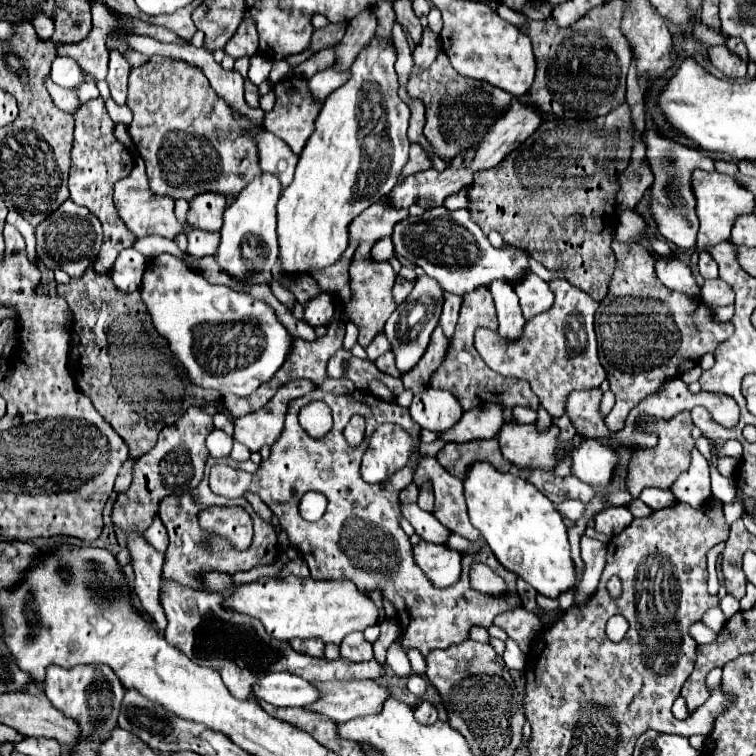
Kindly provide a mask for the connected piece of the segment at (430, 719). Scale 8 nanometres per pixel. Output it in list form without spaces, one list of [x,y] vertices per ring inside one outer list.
[[[425,700],[417,710],[415,710],[415,720],[419,724],[433,724],[437,720],[437,710]]]

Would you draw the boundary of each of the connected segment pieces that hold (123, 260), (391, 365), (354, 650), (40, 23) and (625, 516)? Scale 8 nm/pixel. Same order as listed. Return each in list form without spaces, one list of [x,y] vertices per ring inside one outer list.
[[[127,248],[119,254],[109,276],[121,292],[135,292],[141,288],[143,270],[147,270],[147,258],[135,248]]]
[[[387,352],[387,354],[379,356],[377,362],[375,362],[375,366],[379,368],[379,372],[383,372],[383,374],[387,374],[387,376],[399,376],[399,370],[397,370],[397,366],[395,366],[395,356],[393,356],[393,352]]]
[[[361,632],[347,634],[339,644],[339,656],[351,662],[365,662],[373,658],[373,646],[363,638]]]
[[[39,14],[39,16],[35,16],[31,20],[31,24],[33,24],[33,28],[35,28],[39,38],[51,38],[51,34],[53,34],[53,20],[49,16]]]
[[[607,508],[607,510],[601,510],[593,522],[595,522],[593,528],[597,532],[615,536],[633,522],[633,516],[627,508]]]

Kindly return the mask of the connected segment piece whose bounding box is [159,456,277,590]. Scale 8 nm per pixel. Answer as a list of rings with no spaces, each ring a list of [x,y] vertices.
[[[231,456],[227,458],[207,458],[205,462],[205,478],[201,480],[201,484],[197,486],[197,498],[199,502],[193,502],[191,498],[191,504],[189,504],[189,494],[183,494],[183,496],[171,496],[171,498],[163,498],[163,502],[159,504],[159,516],[169,532],[169,548],[165,552],[165,564],[163,564],[163,580],[175,580],[179,582],[181,586],[191,586],[193,590],[201,590],[199,586],[199,578],[193,578],[195,572],[199,574],[199,570],[223,570],[223,574],[235,574],[239,570],[251,570],[253,566],[269,566],[277,560],[277,532],[275,532],[275,526],[267,520],[263,520],[261,516],[257,516],[253,510],[251,510],[251,518],[255,522],[255,536],[251,540],[251,546],[247,550],[235,550],[227,540],[223,540],[221,536],[213,534],[213,532],[207,532],[199,526],[199,512],[209,508],[209,506],[221,506],[221,496],[213,494],[211,488],[209,488],[209,482],[207,482],[207,474],[209,474],[209,468],[212,468],[213,464],[217,462],[225,462],[229,466],[235,466],[239,470],[245,470],[245,472],[255,472],[259,468],[259,465],[247,460],[247,462],[235,462]]]

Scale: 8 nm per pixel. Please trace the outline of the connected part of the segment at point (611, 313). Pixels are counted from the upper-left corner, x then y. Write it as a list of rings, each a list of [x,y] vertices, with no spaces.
[[[615,240],[613,252],[617,264],[609,280],[609,290],[605,298],[599,302],[599,310],[595,312],[595,334],[599,342],[599,360],[607,370],[607,380],[611,392],[615,394],[615,406],[605,418],[605,422],[611,432],[619,432],[623,430],[627,414],[633,410],[633,406],[637,406],[643,398],[647,398],[647,394],[659,392],[663,382],[667,382],[667,378],[677,378],[683,372],[695,368],[703,354],[713,352],[717,344],[721,344],[733,334],[735,326],[733,322],[717,322],[713,310],[703,306],[701,300],[697,304],[695,298],[665,288],[655,276],[655,266],[653,266],[655,258],[645,246],[623,244]]]

